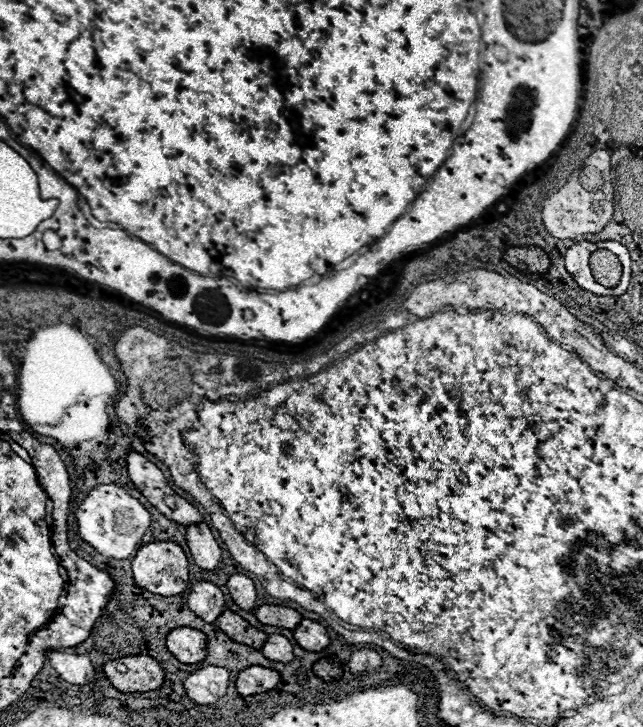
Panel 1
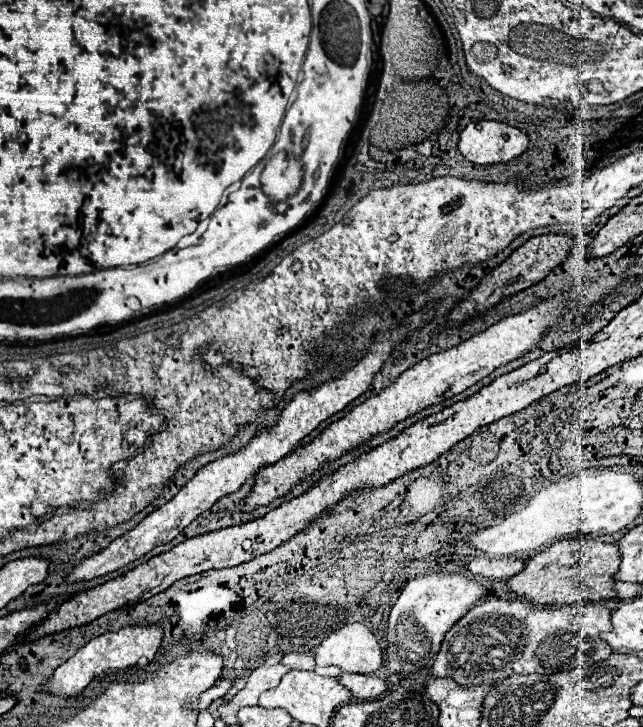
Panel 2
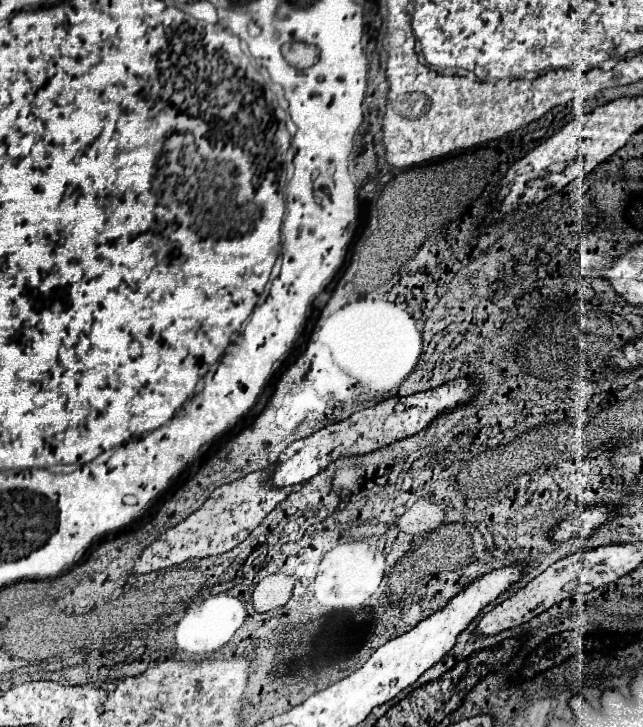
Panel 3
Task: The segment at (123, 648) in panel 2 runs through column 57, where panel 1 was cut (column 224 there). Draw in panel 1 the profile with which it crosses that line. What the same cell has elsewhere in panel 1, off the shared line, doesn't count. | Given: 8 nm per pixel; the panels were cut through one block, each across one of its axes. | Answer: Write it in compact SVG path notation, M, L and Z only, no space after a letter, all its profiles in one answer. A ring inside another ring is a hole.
M206 666L202 670L192 672L184 680L186 696L200 706L210 706L220 700L228 688L228 670L220 666Z

